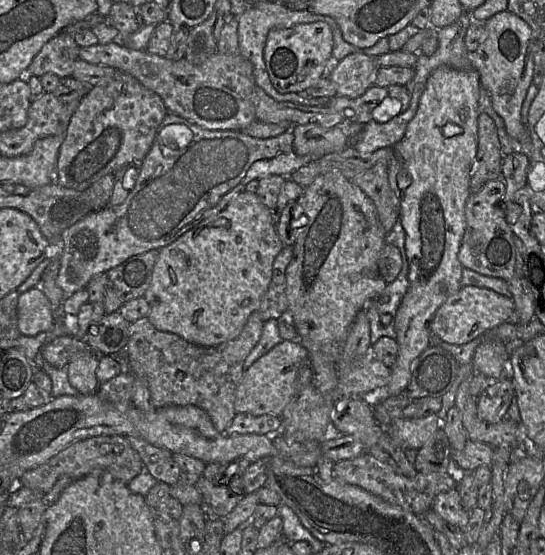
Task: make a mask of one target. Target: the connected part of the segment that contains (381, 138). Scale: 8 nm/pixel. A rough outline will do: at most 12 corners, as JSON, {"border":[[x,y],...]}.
{"border":[[410,82],[406,111],[384,123],[367,122],[350,145],[361,156],[403,138],[425,88]]}

